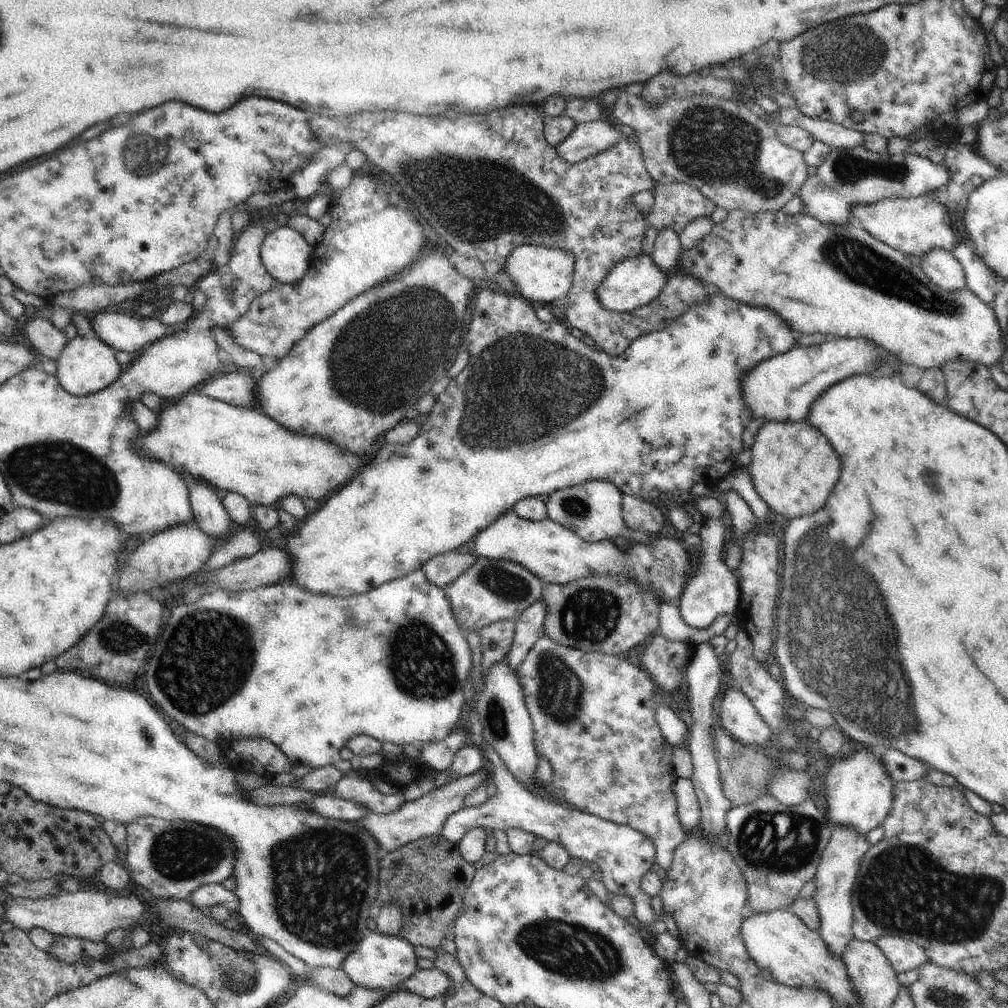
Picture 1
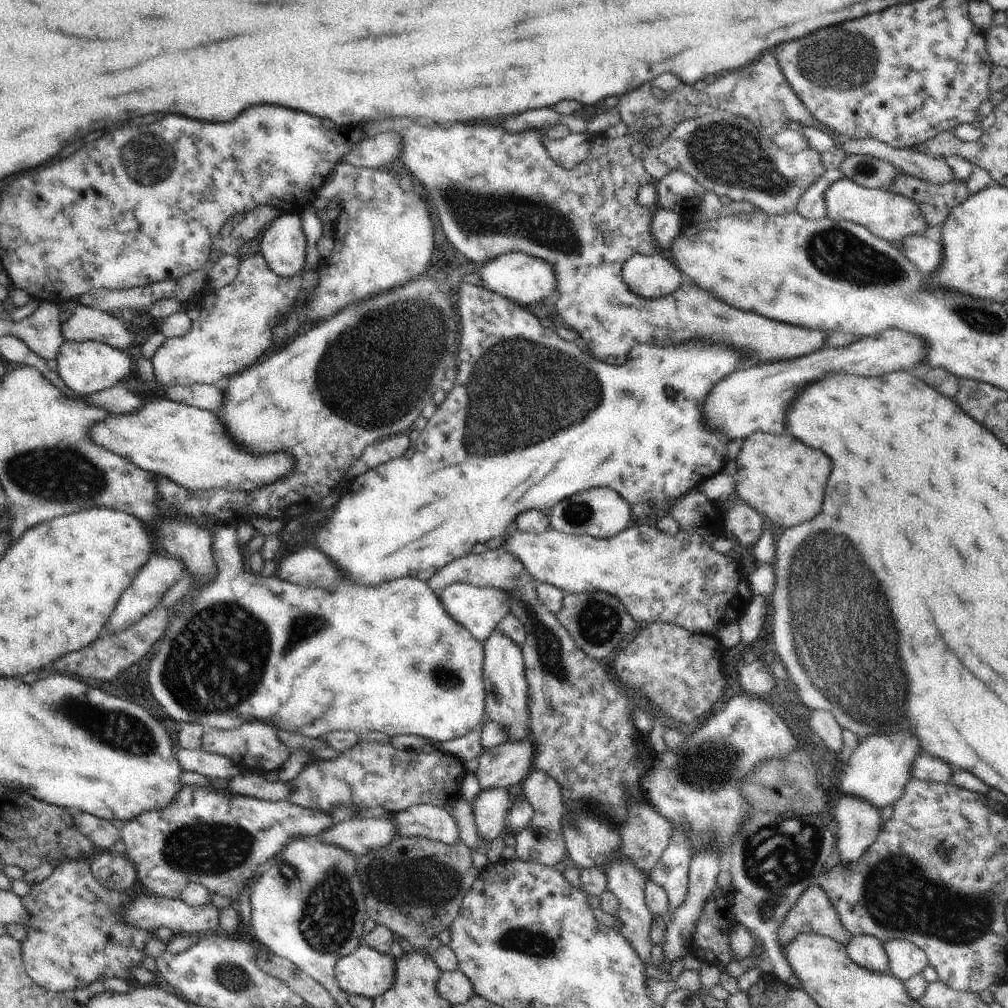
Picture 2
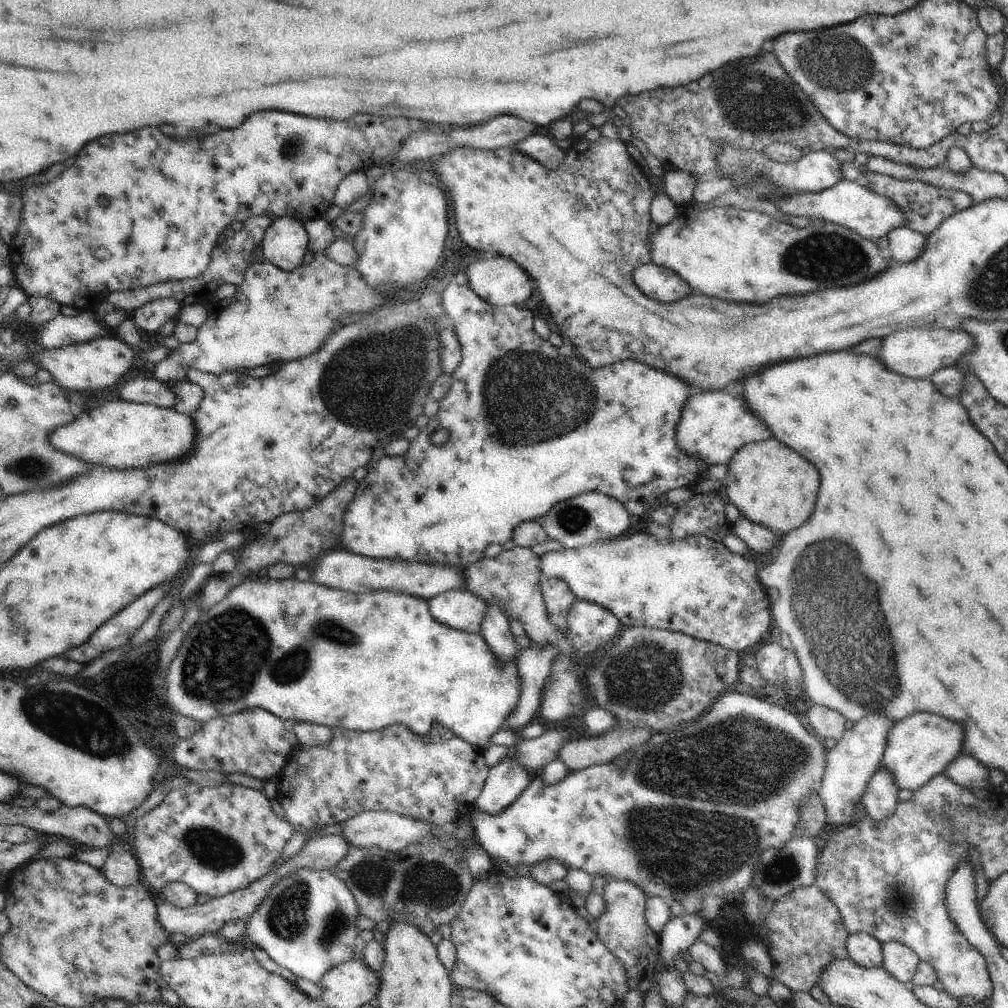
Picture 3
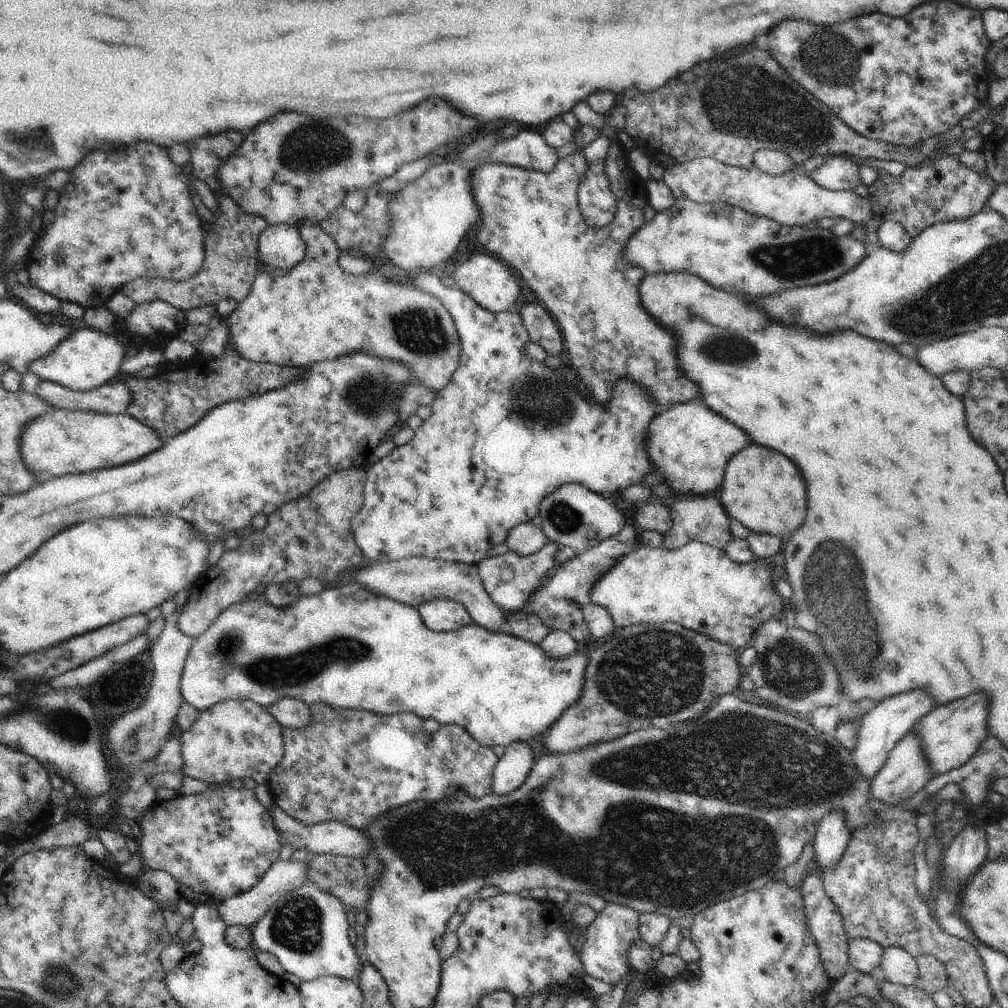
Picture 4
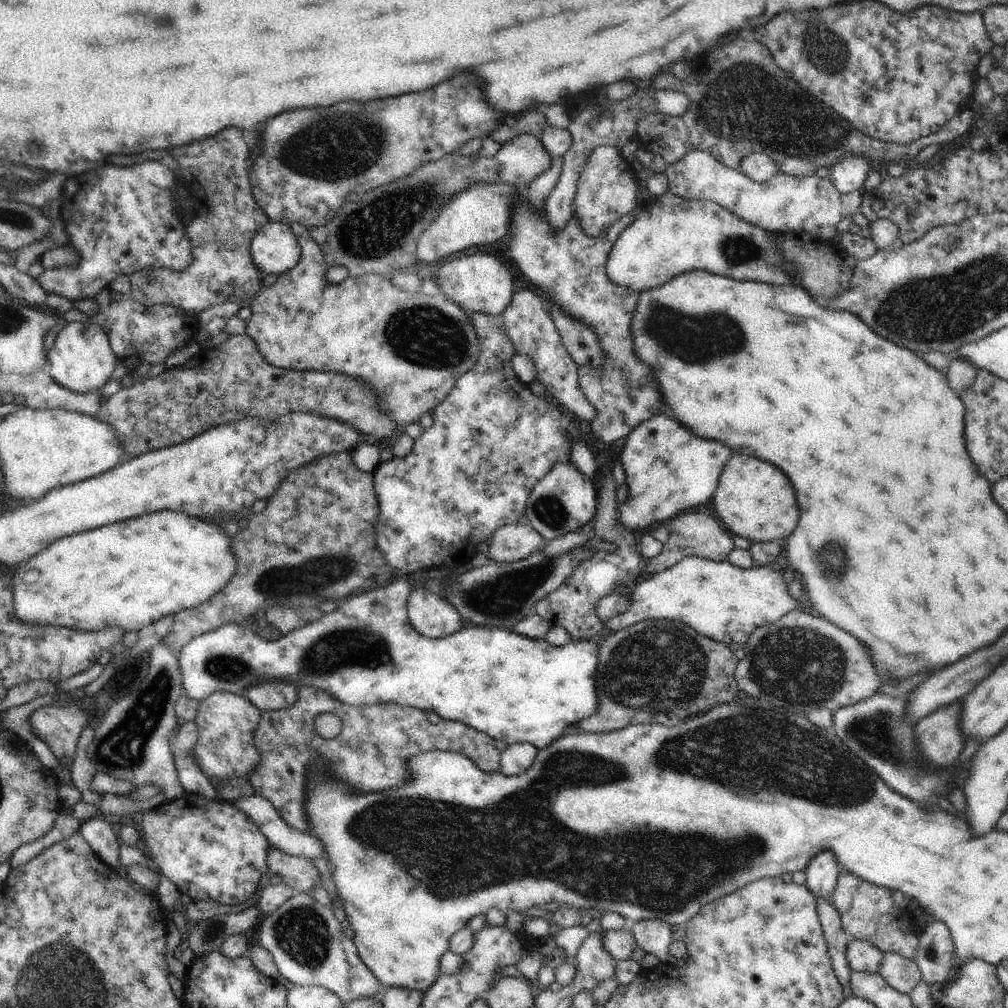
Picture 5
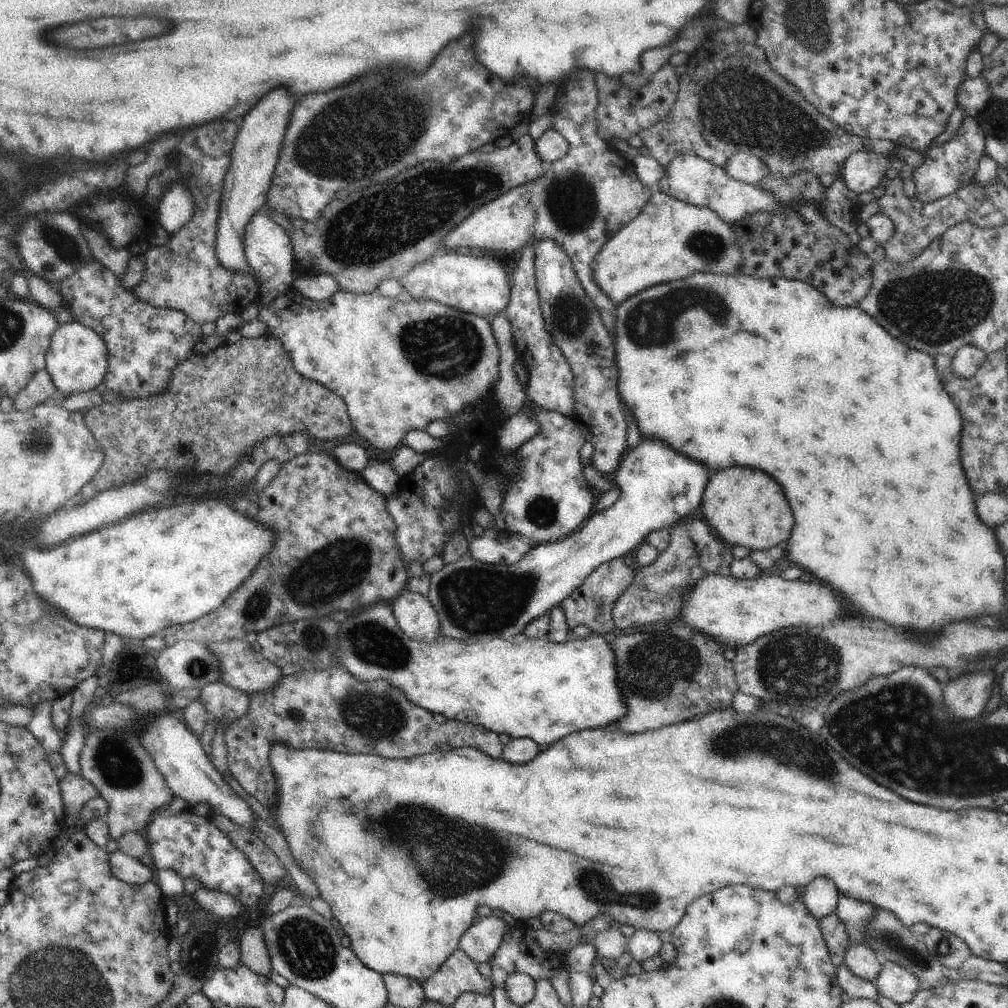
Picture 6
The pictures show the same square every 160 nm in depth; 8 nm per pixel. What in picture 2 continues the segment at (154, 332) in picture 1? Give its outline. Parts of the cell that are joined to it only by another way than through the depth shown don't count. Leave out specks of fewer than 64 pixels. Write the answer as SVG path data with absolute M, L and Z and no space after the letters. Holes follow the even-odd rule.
M78 305L71 315L68 322L62 325L62 334L67 342L97 341L134 353L130 344L130 329L126 330L129 324L120 320L117 314L110 316L110 313Z

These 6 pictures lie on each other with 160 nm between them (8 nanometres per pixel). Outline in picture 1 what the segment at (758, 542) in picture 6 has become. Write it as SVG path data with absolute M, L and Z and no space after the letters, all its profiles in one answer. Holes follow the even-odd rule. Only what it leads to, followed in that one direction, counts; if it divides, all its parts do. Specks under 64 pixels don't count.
M806 419L797 423L763 422L751 446L748 470L754 488L770 509L788 520L818 512L840 478L840 458L828 440L810 426Z

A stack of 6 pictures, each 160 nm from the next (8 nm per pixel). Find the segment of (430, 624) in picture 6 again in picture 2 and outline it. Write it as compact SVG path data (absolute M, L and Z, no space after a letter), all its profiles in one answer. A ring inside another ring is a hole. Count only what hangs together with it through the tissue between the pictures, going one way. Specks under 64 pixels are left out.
M458 582L448 586L439 596L452 619L464 626L480 643L488 640L496 626L510 613L510 594L504 588L484 588Z

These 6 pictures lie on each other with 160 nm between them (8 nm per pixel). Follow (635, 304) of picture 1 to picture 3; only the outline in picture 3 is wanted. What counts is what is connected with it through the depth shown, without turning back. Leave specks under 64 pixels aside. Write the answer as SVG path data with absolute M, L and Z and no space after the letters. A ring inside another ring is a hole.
M642 264L632 272L633 283L647 298L672 303L692 294L690 286L670 268Z

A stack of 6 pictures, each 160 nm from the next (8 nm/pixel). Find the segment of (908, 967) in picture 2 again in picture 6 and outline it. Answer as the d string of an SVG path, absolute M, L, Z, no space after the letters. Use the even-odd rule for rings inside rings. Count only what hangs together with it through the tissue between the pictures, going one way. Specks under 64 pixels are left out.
M890 961L881 964L874 983L881 994L900 1007L910 1002L921 987L919 980L908 969Z

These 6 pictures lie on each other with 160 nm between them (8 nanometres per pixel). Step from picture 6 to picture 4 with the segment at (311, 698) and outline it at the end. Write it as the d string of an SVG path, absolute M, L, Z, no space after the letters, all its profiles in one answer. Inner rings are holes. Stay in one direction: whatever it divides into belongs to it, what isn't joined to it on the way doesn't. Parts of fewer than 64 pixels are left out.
M326 703L309 704L309 711L312 719L302 728L282 727L283 738L283 759L272 768L267 776L267 788L273 799L274 804L278 805L290 818L299 820L305 825L317 825L326 821L338 821L346 826L355 829L363 829L369 825L379 814L391 811L393 808L411 803L413 800L425 800L433 803L445 797L456 786L465 788L467 793L475 797L481 797L491 792L493 787L493 772L498 756L492 751L492 748L481 745L472 735L463 727L457 724L441 725L441 728L430 734L422 727L425 719L414 713L394 713L391 715L381 715L362 709L337 709Z

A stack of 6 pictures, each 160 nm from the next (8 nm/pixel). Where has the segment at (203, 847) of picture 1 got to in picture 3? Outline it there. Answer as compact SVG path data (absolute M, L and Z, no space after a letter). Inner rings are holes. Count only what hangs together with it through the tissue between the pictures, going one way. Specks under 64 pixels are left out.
M190 783L172 790L154 810L144 814L136 822L130 841L141 873L153 891L162 893L172 882L180 882L188 884L198 895L214 898L244 890L266 876L294 834L290 822L274 813L270 799L261 791L240 784L202 787Z

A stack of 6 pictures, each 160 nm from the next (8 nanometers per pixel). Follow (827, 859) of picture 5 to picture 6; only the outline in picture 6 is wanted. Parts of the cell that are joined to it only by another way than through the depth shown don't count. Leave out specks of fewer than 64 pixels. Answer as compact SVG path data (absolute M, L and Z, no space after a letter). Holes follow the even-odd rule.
M816 880L806 886L806 892L800 892L800 900L806 905L808 912L816 919L823 919L837 909L838 890L830 884L830 880Z

